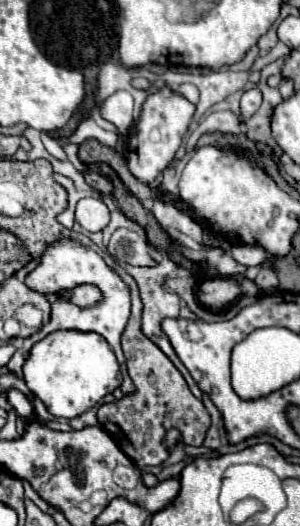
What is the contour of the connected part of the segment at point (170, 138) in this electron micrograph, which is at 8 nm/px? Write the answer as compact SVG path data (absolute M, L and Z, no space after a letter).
M162 88L146 98L142 106L142 116L128 138L128 154L126 154L128 168L136 176L136 180L148 186L156 182L156 178L162 174L162 170L170 164L170 160L176 156L178 148L182 146L194 110L196 110L194 104L190 104L182 96L176 96L168 88Z

